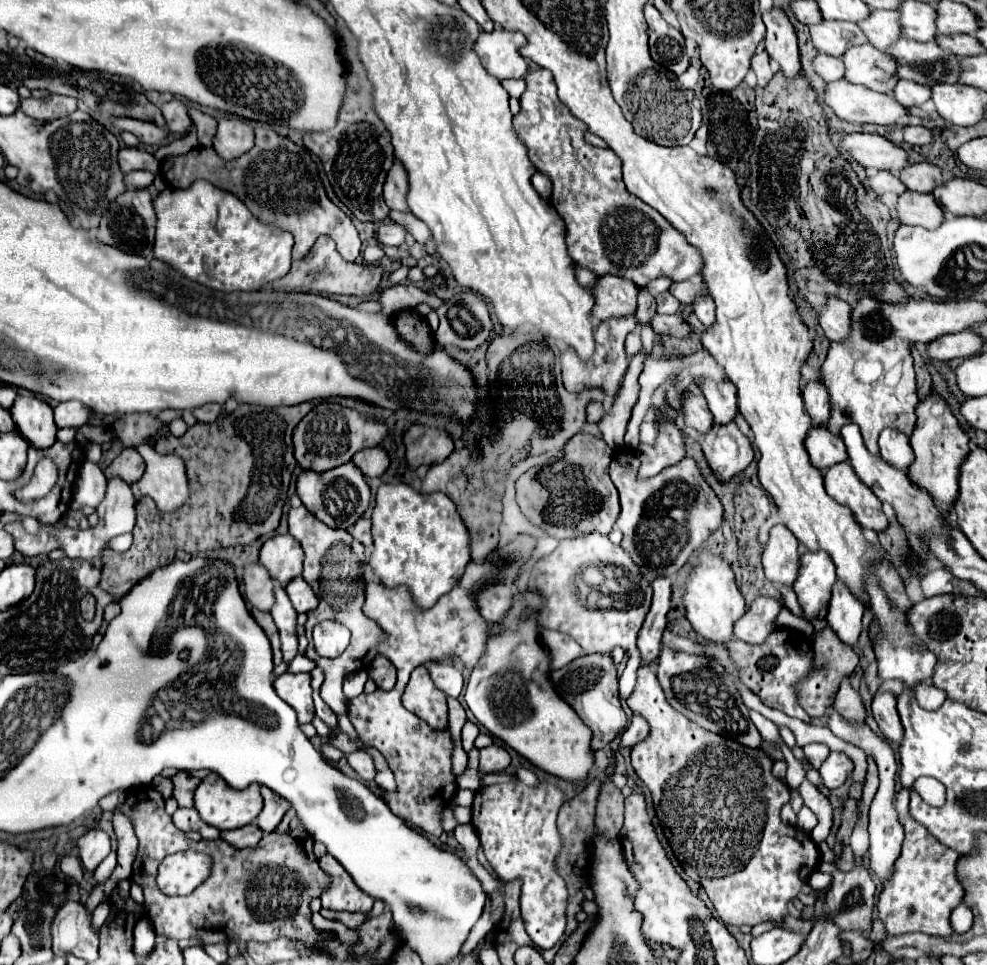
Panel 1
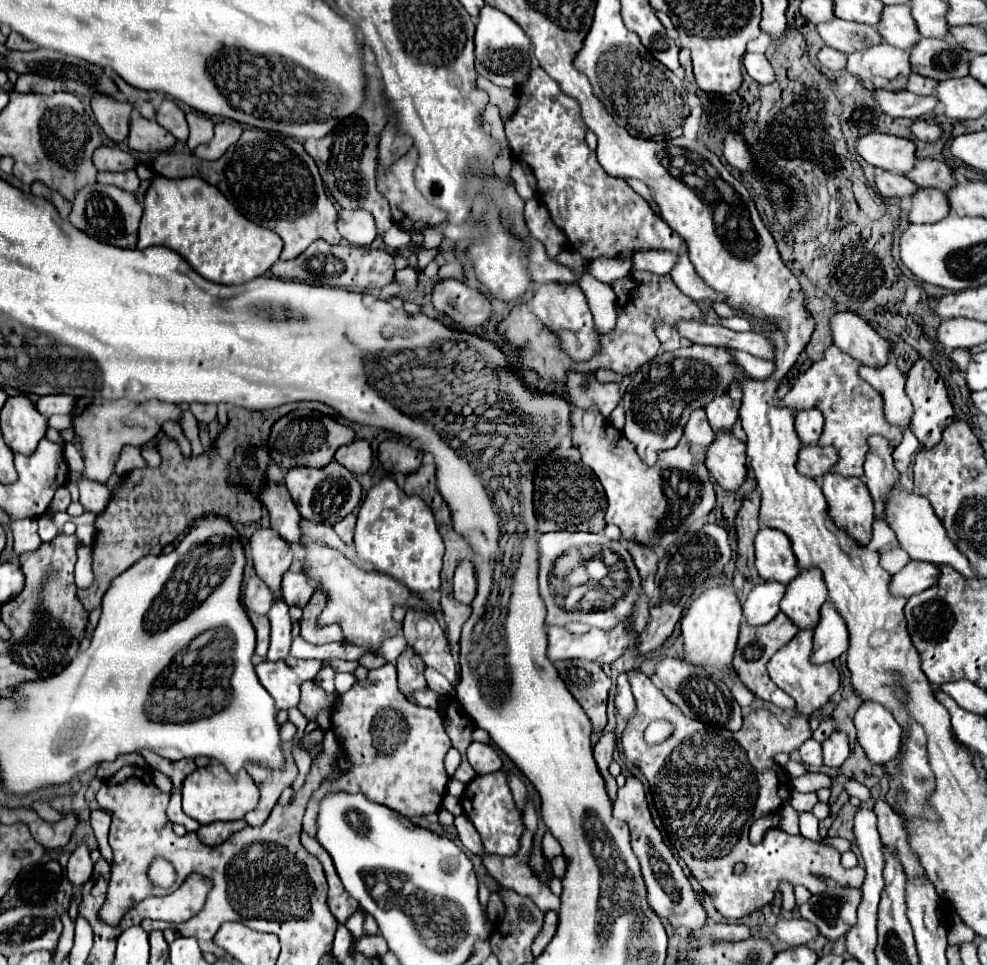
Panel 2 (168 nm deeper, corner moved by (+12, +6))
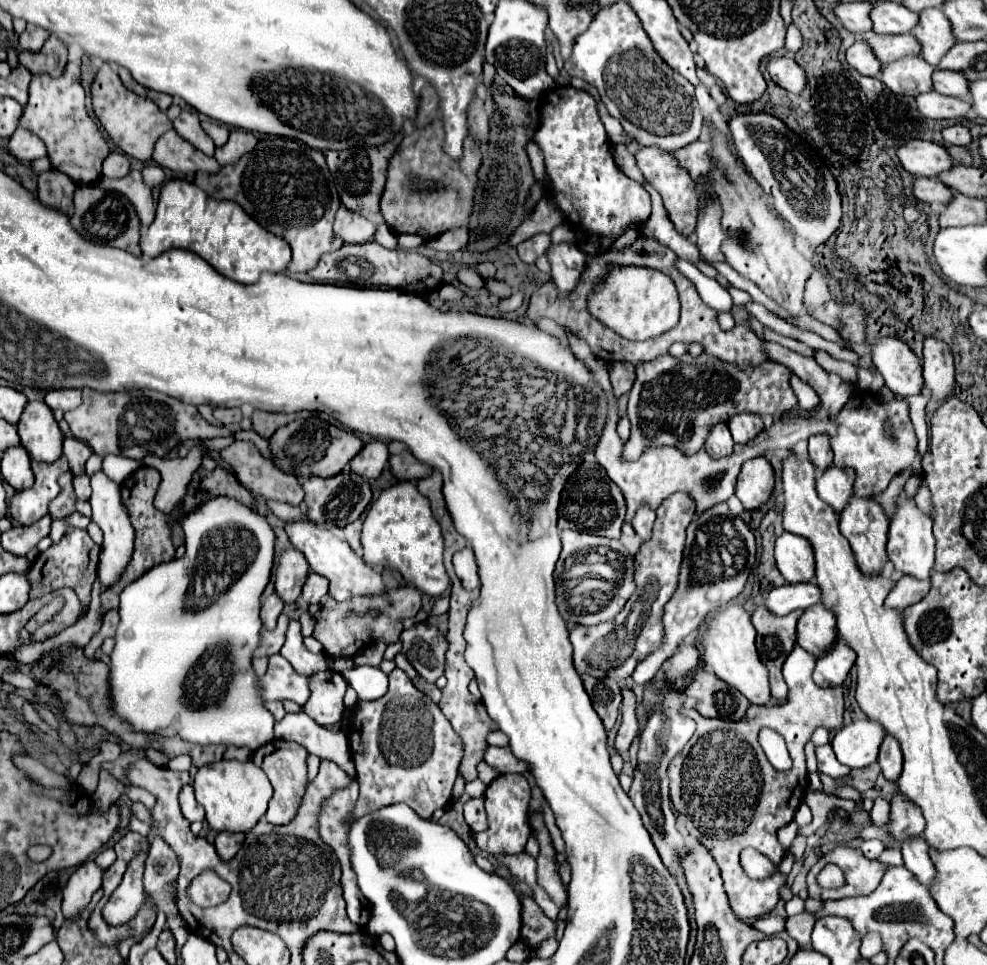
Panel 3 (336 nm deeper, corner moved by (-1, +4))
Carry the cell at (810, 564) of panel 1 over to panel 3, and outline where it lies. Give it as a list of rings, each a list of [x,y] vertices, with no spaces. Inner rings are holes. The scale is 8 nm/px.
[[[823,604],[807,608],[797,622],[797,644],[815,658],[821,658],[823,654],[827,654],[827,650],[831,650],[835,640],[835,614]]]

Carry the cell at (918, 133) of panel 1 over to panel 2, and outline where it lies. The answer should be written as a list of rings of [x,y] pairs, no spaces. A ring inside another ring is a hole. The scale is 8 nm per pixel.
[[[916,120],[910,128],[912,136],[916,136],[918,140],[924,140],[924,142],[934,142],[940,138],[942,130],[938,124],[928,124],[926,120]]]

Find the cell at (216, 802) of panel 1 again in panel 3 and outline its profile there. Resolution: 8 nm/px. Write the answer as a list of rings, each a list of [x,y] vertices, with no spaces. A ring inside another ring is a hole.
[[[219,760],[211,766],[201,766],[193,780],[195,798],[205,808],[209,828],[217,832],[249,832],[267,812],[267,802],[273,794],[269,778],[253,762]]]

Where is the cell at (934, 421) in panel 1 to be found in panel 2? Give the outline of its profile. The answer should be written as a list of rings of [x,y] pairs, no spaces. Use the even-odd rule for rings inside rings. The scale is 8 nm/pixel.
[[[920,358],[910,368],[908,378],[906,378],[906,394],[908,394],[908,398],[912,400],[912,406],[914,406],[914,414],[910,418],[910,432],[918,438],[920,450],[932,448],[934,444],[938,444],[942,440],[942,432],[954,422],[954,408],[948,400],[944,380],[940,378],[940,374],[932,368],[932,364],[928,360]]]

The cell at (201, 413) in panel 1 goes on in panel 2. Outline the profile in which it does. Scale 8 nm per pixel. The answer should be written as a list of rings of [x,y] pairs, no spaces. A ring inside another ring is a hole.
[[[190,404],[190,412],[196,416],[198,422],[212,422],[216,418],[216,406],[214,404]]]

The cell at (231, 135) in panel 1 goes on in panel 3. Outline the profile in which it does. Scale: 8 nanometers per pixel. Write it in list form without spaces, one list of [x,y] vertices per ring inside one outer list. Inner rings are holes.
[[[233,130],[231,136],[229,136],[229,142],[221,148],[215,150],[215,160],[221,164],[221,166],[227,166],[227,164],[235,164],[239,162],[239,158],[247,152],[251,152],[255,146],[257,146],[257,136],[251,134],[251,132],[245,132],[245,130]]]

